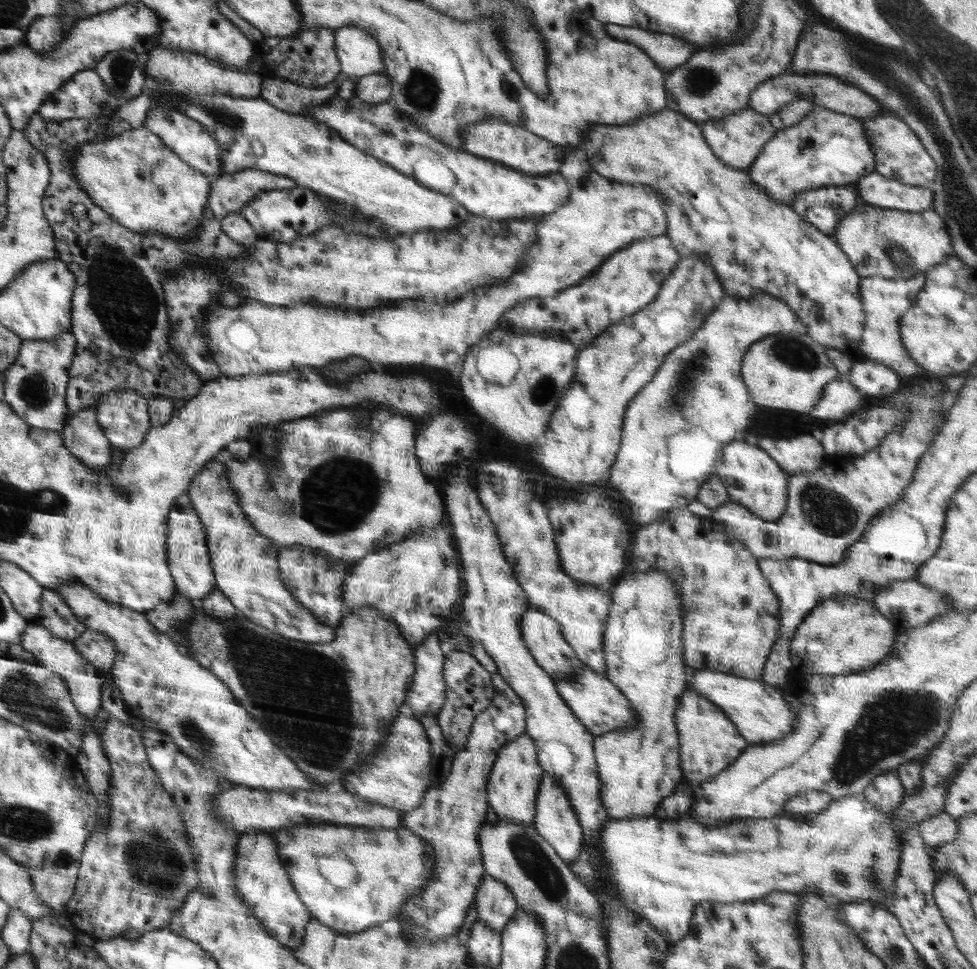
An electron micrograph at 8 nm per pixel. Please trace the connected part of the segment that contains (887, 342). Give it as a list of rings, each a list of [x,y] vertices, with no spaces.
[[[920,273],[915,274],[912,278],[900,280],[887,279],[883,276],[861,277],[860,291],[865,314],[865,330],[862,331],[861,341],[857,342],[859,344],[857,348],[867,359],[880,362],[886,368],[892,368],[900,380],[927,374],[926,370],[910,359],[905,346],[902,344],[899,331],[901,316],[912,306],[924,283],[925,275]]]

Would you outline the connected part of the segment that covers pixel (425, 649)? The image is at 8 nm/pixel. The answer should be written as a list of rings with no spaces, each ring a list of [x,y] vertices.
[[[437,630],[428,636],[424,643],[414,647],[415,656],[415,673],[412,677],[410,688],[406,690],[405,702],[402,704],[403,708],[409,715],[418,718],[423,714],[428,716],[436,715],[441,709],[445,701],[446,683],[443,677],[443,666],[445,661],[445,654],[440,649],[440,640],[437,636]]]

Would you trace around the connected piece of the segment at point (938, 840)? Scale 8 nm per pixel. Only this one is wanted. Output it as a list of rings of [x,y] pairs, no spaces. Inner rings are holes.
[[[942,811],[933,817],[928,817],[924,822],[920,822],[917,831],[929,849],[934,849],[942,843],[956,840],[957,821]]]

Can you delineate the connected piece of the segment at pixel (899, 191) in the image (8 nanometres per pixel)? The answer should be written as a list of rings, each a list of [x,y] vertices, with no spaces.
[[[876,171],[857,179],[854,185],[867,205],[908,212],[933,208],[932,188],[907,185],[886,178]]]

